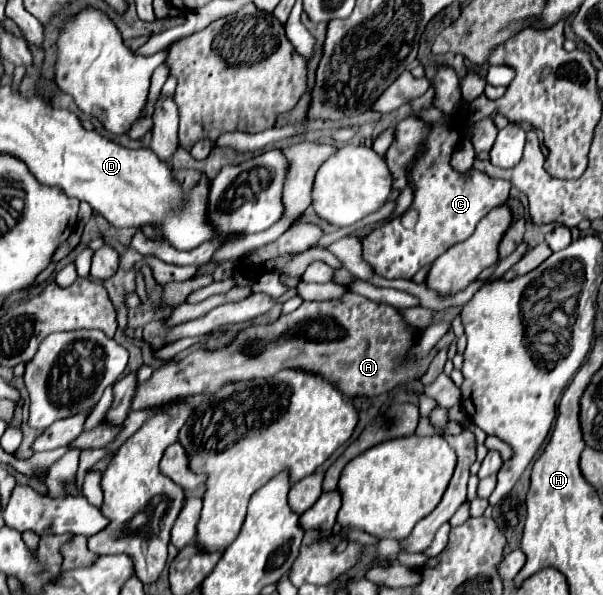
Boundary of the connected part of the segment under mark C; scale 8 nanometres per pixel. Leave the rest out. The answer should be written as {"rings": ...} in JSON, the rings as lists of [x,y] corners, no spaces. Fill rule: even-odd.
{"rings":[[[432,124],[432,132],[424,142],[418,160],[410,168],[410,182],[416,184],[414,204],[390,224],[376,228],[362,238],[362,258],[376,276],[410,280],[420,268],[430,266],[450,246],[472,236],[476,224],[492,208],[506,204],[510,192],[510,184],[506,180],[494,180],[480,170],[460,174],[450,166],[450,156],[458,138],[460,132],[456,124]],[[405,216],[406,225],[403,225]]]}

